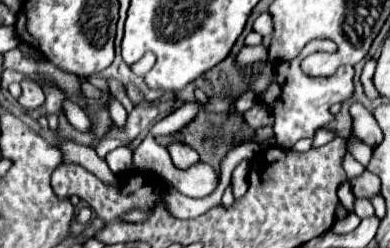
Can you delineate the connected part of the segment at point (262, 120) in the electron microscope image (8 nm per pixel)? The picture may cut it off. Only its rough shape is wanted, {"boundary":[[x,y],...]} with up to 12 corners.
{"boundary":[[263,103],[243,113],[249,127],[272,127],[274,117]]}

